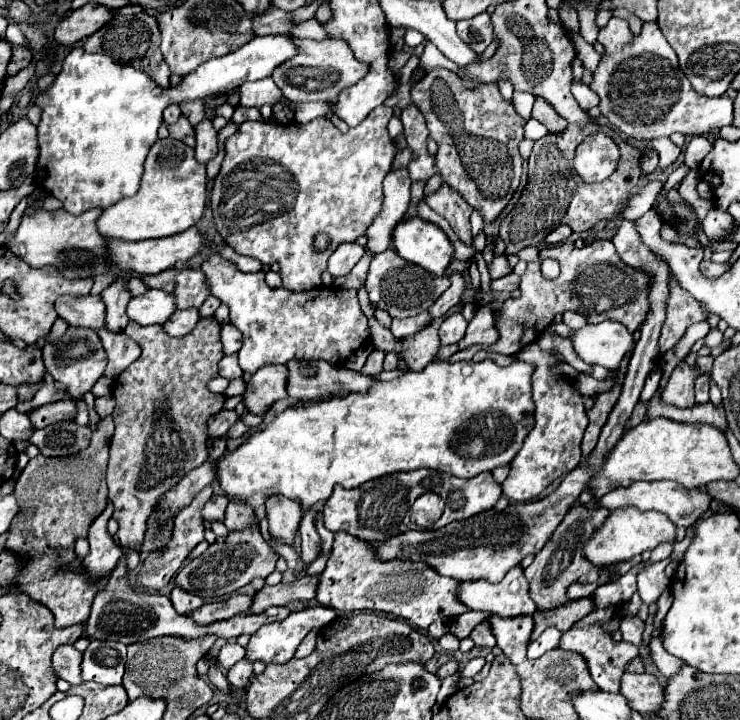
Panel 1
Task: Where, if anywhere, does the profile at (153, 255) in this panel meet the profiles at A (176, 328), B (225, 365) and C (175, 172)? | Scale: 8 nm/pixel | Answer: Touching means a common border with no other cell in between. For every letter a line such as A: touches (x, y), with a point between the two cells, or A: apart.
A: apart
B: apart
C: touches (151, 238)

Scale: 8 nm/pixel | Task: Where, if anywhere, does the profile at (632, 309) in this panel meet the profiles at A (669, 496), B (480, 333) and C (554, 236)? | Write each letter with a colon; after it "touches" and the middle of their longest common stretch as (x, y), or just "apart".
A: apart
B: touches (495, 328)
C: touches (554, 244)

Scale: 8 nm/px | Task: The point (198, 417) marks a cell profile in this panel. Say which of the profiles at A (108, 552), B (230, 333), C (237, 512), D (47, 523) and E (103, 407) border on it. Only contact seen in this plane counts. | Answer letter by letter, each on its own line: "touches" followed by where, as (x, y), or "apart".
A: touches (118, 545)
B: touches (220, 340)
C: apart
D: touches (109, 456)
E: touches (115, 405)

